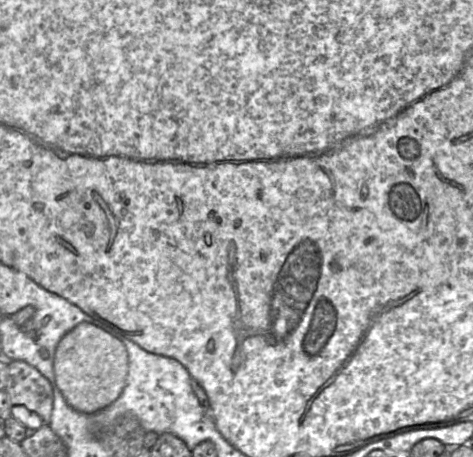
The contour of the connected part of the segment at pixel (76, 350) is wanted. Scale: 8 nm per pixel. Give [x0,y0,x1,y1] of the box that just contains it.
[53,323,128,413]

